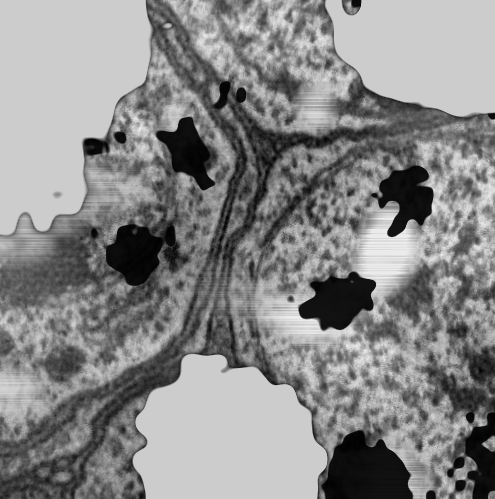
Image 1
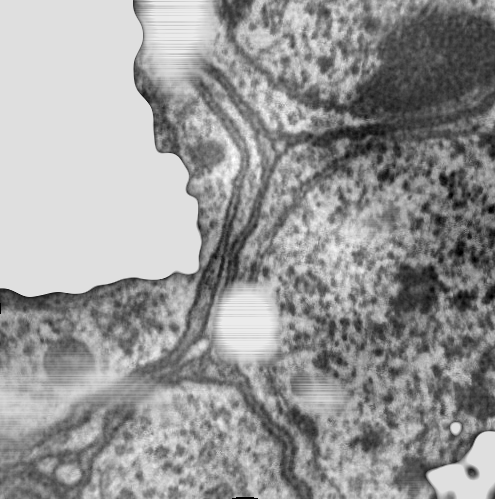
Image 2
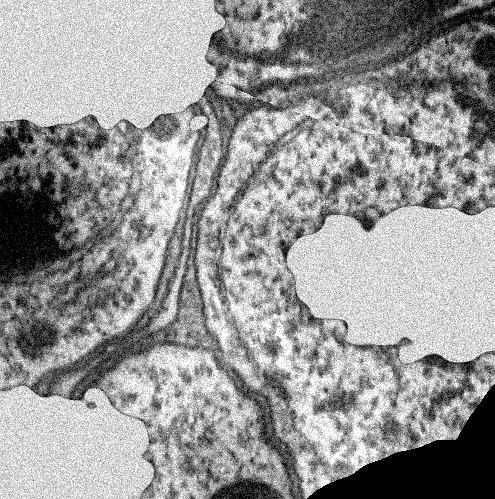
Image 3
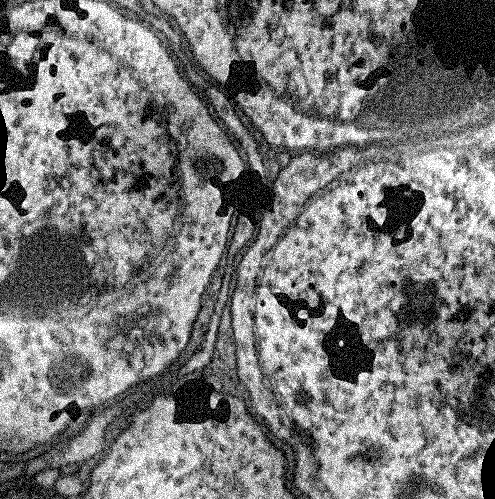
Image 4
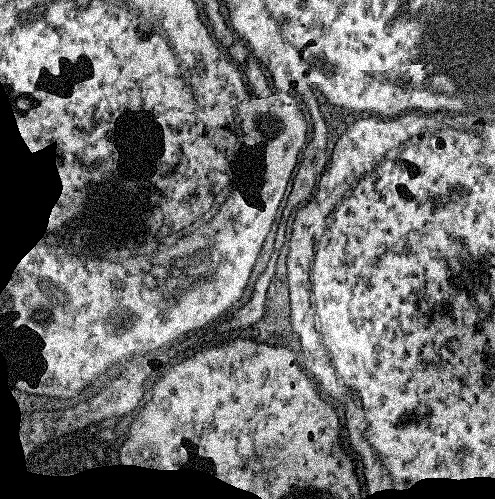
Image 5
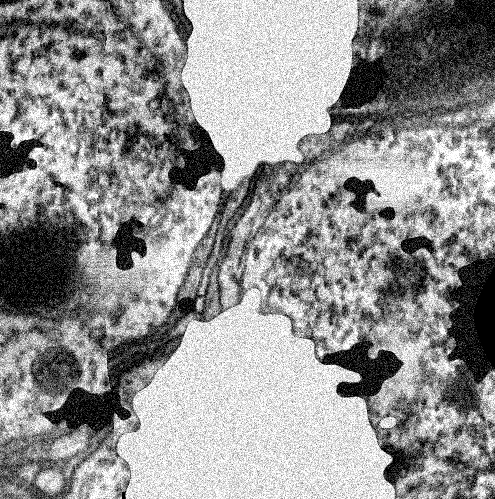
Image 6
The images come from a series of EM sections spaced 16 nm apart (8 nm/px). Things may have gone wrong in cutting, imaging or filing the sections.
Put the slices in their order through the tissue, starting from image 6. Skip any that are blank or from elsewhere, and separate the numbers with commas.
6, 2, 4, 3, 1, 5

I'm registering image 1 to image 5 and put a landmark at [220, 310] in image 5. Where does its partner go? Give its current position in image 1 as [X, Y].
[162, 345]

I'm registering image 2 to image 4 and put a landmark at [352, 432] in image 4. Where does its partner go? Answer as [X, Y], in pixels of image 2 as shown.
[351, 419]

